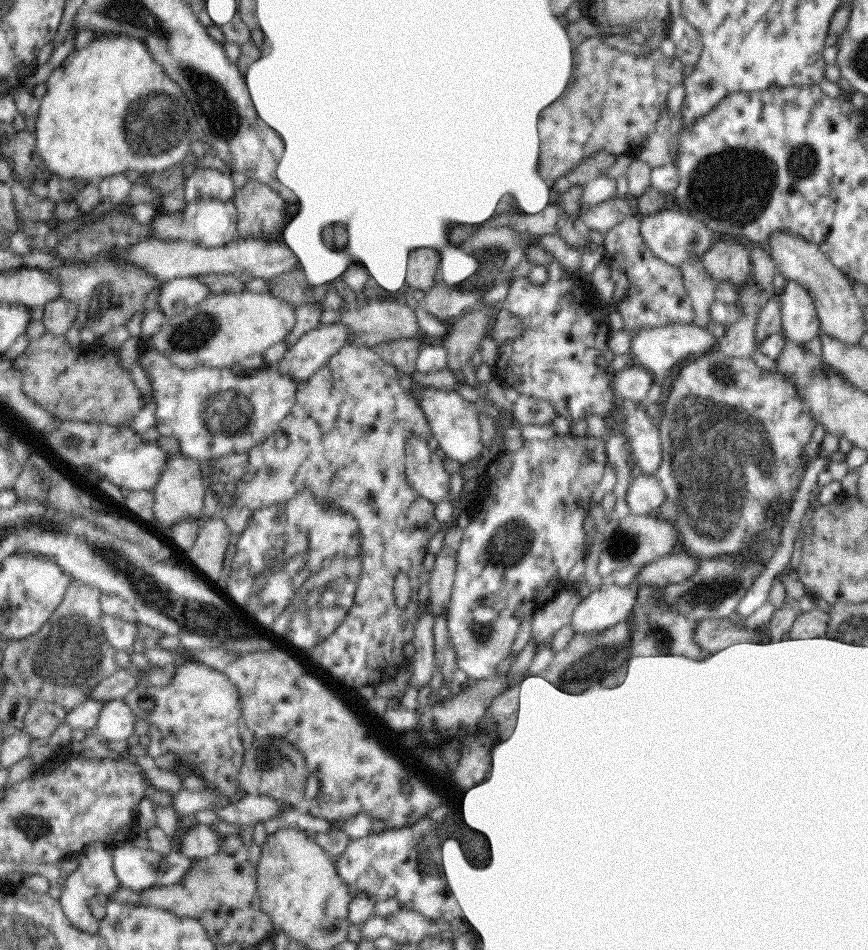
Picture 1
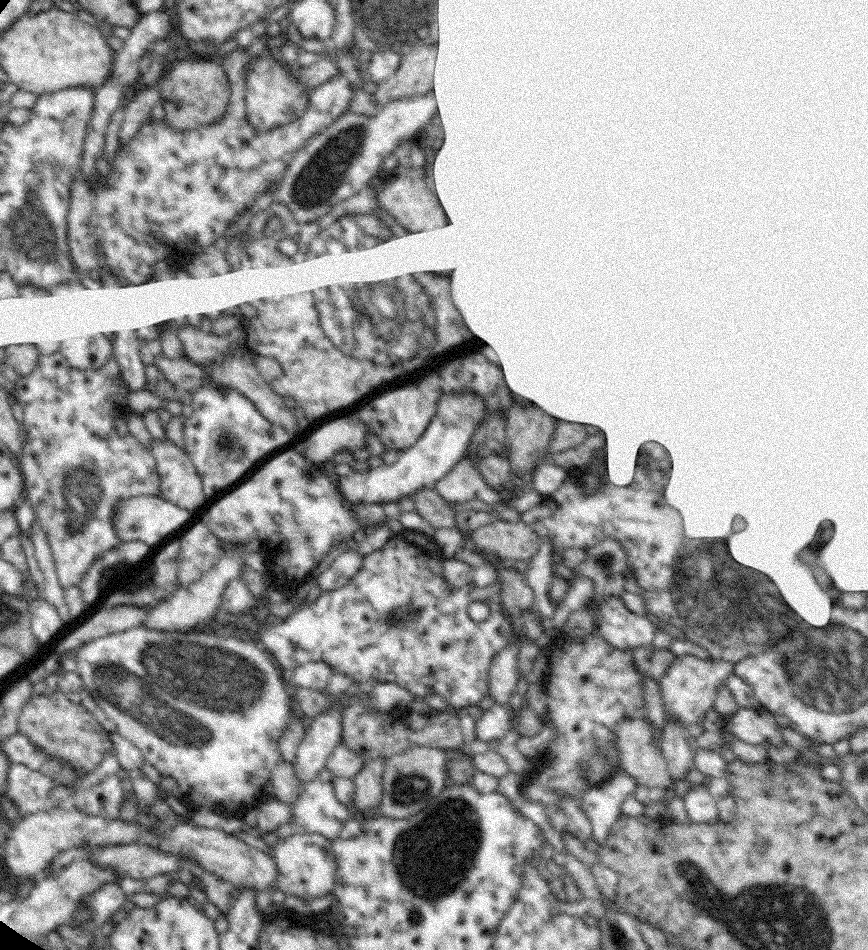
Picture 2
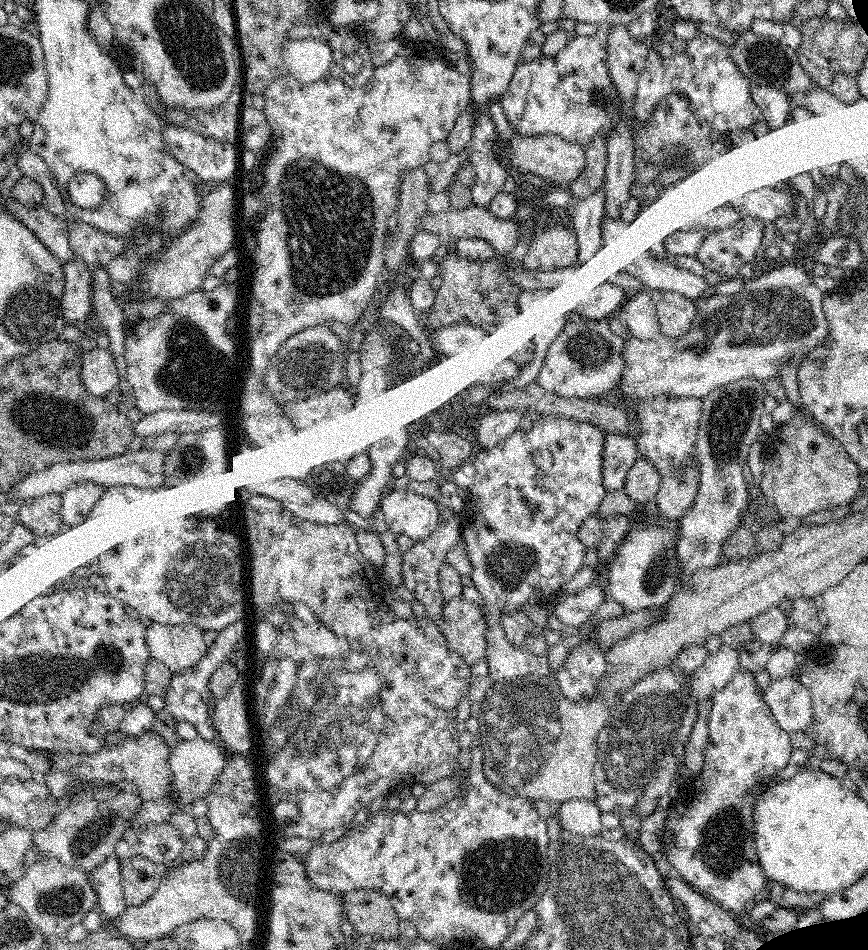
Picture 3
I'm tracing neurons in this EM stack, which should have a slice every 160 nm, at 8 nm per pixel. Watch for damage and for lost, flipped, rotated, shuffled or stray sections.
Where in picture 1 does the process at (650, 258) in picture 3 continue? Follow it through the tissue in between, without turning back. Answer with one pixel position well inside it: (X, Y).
(853, 360)

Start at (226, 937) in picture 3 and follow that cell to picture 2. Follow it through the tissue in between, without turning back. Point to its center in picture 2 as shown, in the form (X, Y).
(312, 18)

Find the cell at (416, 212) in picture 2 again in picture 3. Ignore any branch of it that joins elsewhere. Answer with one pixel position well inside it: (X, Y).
(236, 719)

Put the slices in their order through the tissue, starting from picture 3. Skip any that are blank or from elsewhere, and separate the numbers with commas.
3, 1, 2

